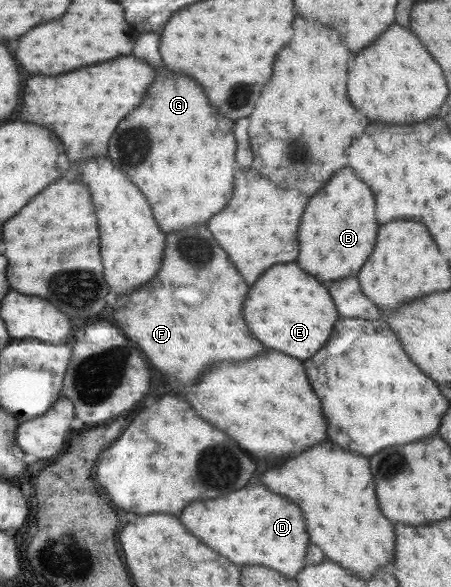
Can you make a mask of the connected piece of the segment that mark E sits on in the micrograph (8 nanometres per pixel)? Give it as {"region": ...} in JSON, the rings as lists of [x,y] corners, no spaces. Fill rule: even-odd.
{"region":[[[281,263],[277,267],[269,267],[269,271],[257,279],[253,291],[249,291],[245,319],[249,319],[253,335],[257,335],[265,347],[283,351],[303,361],[327,343],[339,315],[329,291],[315,277],[299,269],[295,263]]]}

